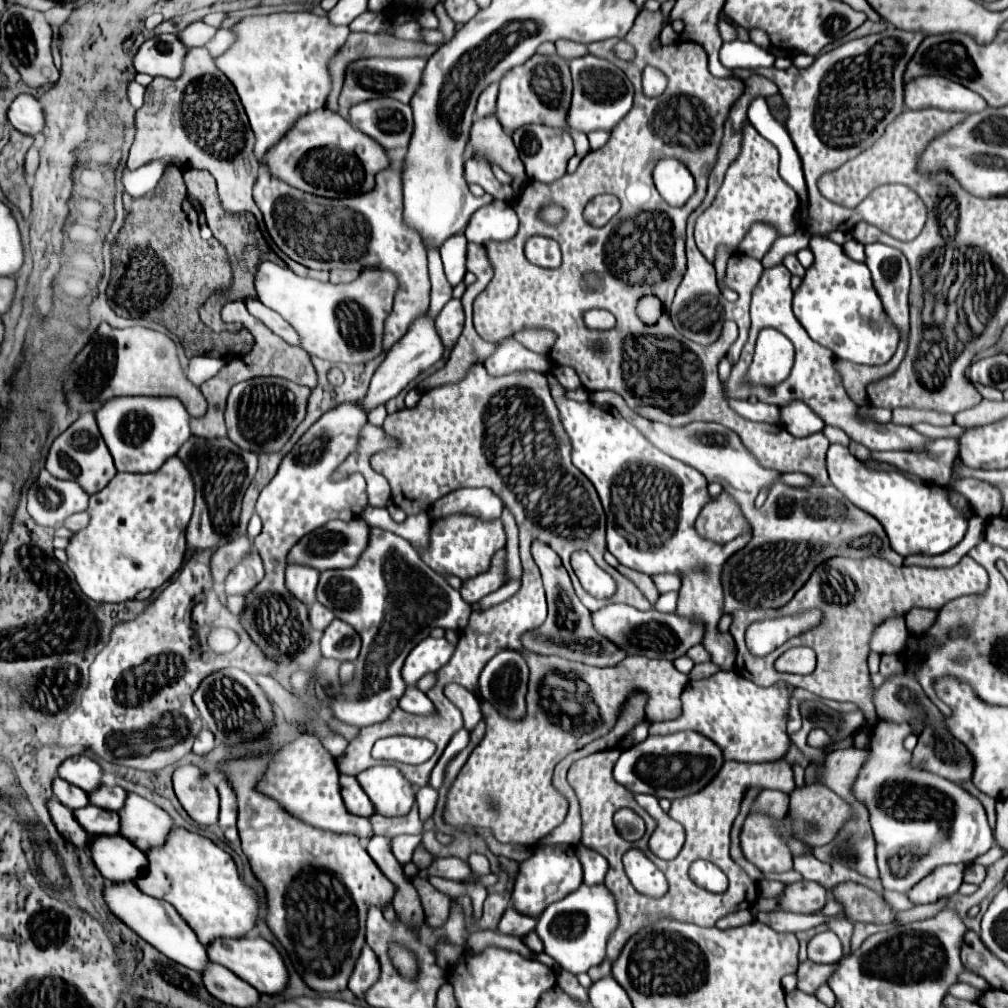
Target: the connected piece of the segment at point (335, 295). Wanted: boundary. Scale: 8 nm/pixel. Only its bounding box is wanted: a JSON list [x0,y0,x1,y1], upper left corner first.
[253,262,397,364]

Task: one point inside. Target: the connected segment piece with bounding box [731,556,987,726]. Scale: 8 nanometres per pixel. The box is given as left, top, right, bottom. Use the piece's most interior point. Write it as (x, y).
(855, 596)

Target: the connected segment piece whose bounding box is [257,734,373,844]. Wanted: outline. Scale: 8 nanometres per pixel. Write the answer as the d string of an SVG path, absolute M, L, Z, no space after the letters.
M301 734L299 738L277 750L267 764L265 774L257 782L257 792L273 798L281 804L283 810L289 810L289 814L301 818L301 822L307 822L313 828L337 834L357 834L361 844L367 844L373 836L369 818L353 816L345 810L345 804L339 794L337 764L315 736Z

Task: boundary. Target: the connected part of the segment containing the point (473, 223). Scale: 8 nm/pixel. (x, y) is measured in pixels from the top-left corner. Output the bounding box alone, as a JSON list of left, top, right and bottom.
[465,200,519,244]

